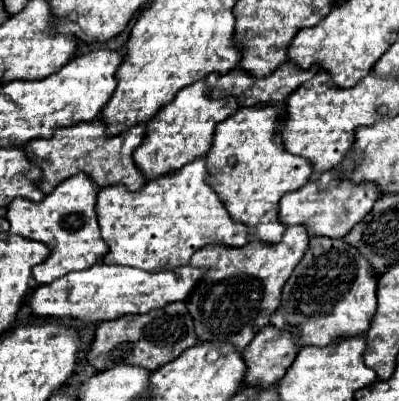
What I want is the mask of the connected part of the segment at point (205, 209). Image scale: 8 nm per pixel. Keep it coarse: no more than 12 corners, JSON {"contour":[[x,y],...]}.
{"contour":[[203,156],[101,188],[103,262],[153,272],[243,246]]}

